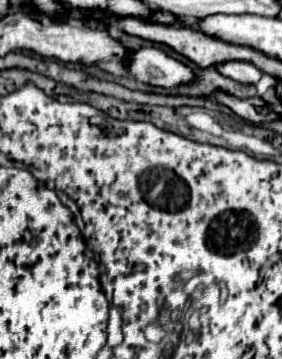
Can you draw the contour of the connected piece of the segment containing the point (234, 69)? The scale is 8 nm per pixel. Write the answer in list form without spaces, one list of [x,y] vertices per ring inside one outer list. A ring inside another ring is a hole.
[[[230,60],[230,62],[222,62],[216,66],[216,70],[226,76],[226,78],[232,78],[236,82],[242,82],[242,84],[256,84],[262,76],[262,72],[250,64],[250,62],[242,62],[242,60]]]

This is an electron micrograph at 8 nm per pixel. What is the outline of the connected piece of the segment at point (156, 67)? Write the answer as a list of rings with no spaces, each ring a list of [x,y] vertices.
[[[160,48],[136,50],[136,58],[132,58],[132,70],[128,72],[136,76],[136,80],[140,82],[162,86],[162,88],[174,88],[174,86],[196,82],[196,74],[192,68],[168,56]]]

